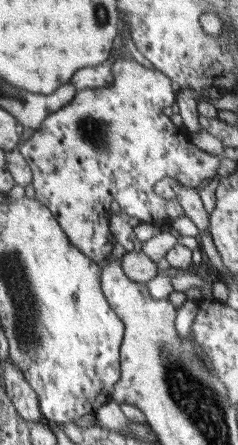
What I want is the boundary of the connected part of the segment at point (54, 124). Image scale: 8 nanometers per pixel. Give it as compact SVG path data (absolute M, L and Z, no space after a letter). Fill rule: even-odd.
M126 55L124 58L119 58L119 60L113 62L112 73L112 83L106 87L96 89L82 88L81 90L77 90L76 95L69 104L66 104L61 110L49 114L49 116L45 118L45 121L41 123L41 127L33 133L33 136L18 148L19 152L27 161L27 164L31 167L32 184L36 192L35 198L53 213L53 216L57 219L57 222L64 230L71 244L74 244L82 252L83 256L87 256L87 258L97 264L101 264L111 253L111 231L109 232L109 229L106 229L106 221L109 220L112 215L111 202L113 202L113 200L120 204L121 210L126 217L135 216L135 218L138 218L143 223L162 228L165 225L170 225L175 218L185 216L186 214L185 209L178 200L165 200L159 196L154 191L154 184L164 178L174 178L178 180L180 184L184 184L184 186L188 186L189 188L200 188L208 179L217 175L219 164L221 164L222 161L221 156L206 153L195 144L191 143L190 134L182 133L179 128L171 122L169 116L163 114L164 108L167 108L167 106L175 107L174 102L176 102L176 92L173 91L175 87L172 85L172 80L168 76L165 76L163 72L157 70L155 67L146 68L139 64L131 55Z

